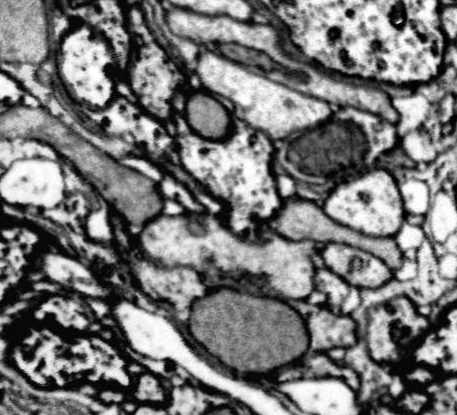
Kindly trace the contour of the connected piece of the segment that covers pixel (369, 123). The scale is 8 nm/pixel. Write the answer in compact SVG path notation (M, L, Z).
M354 110L354 122L360 126L360 130L366 136L368 142L368 152L364 156L364 168L374 168L374 162L380 158L380 154L390 152L398 144L398 134L396 134L396 124L370 114L362 110Z

